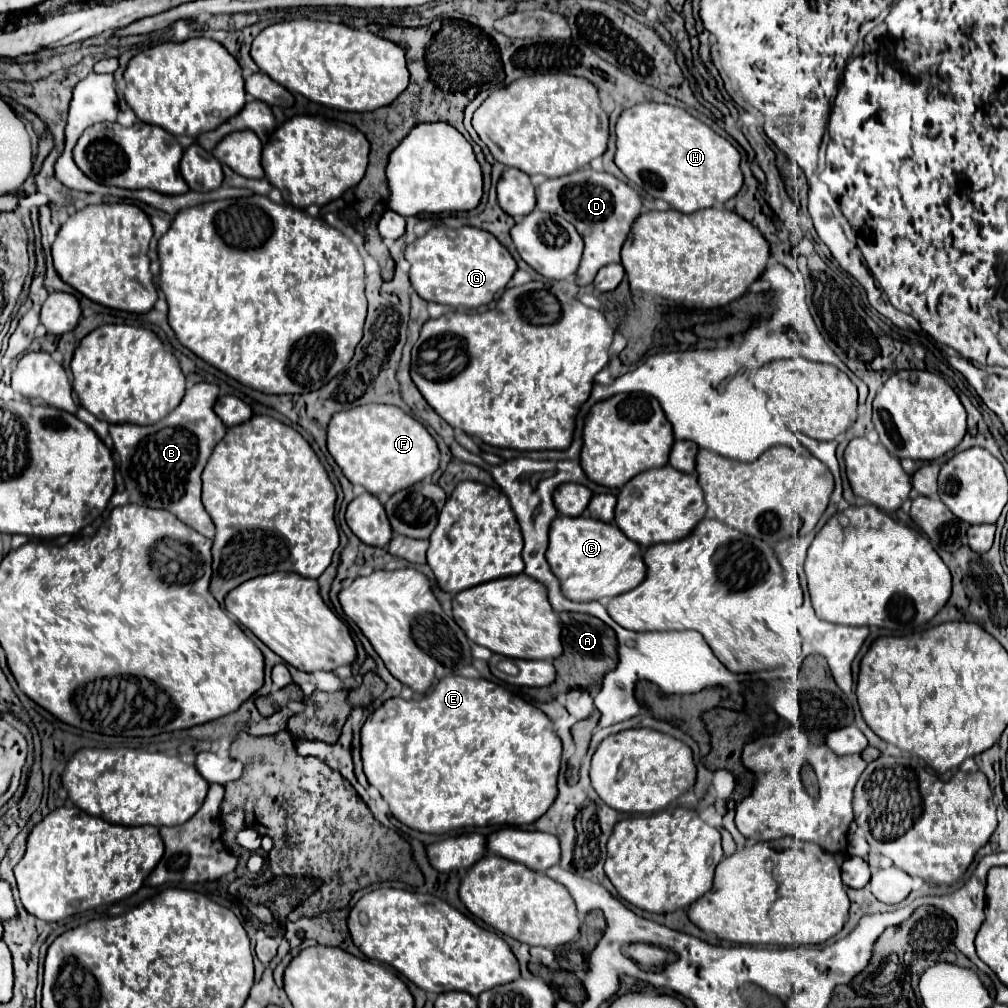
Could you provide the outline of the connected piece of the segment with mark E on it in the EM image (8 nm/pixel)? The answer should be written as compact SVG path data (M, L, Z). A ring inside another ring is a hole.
M448 675L448 677L440 679L438 685L428 695L414 697L410 701L404 701L400 697L392 697L388 701L384 701L384 705L380 705L374 713L368 715L368 719L360 731L360 759L362 759L362 767L364 767L364 775L366 775L368 783L380 791L382 799L390 805L392 815L400 823L404 823L410 829L416 829L422 833L434 833L434 835L442 835L450 829L468 826L516 825L518 827L518 825L534 823L538 817L542 817L548 811L548 807L556 799L556 777L558 777L558 769L560 769L560 753L562 753L562 745L554 733L552 721L540 709L536 709L534 705L508 693L504 687L500 687L492 681L466 679L460 675Z

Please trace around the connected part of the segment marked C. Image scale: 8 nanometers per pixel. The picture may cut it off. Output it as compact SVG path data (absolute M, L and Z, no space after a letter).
M558 515L550 527L550 543L546 551L548 565L560 581L566 599L596 601L616 597L640 585L646 575L642 549L630 541L616 525L596 521L592 517Z

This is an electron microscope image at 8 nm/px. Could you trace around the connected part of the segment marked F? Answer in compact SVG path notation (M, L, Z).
M376 403L364 405L364 407L354 407L350 411L332 415L330 425L328 425L328 451L350 483L362 485L382 504L385 504L396 491L422 481L426 475L432 475L438 469L438 461L440 461L436 441L432 439L432 435L426 431L426 427L422 423L418 423L414 417L406 415L400 407L376 405Z

